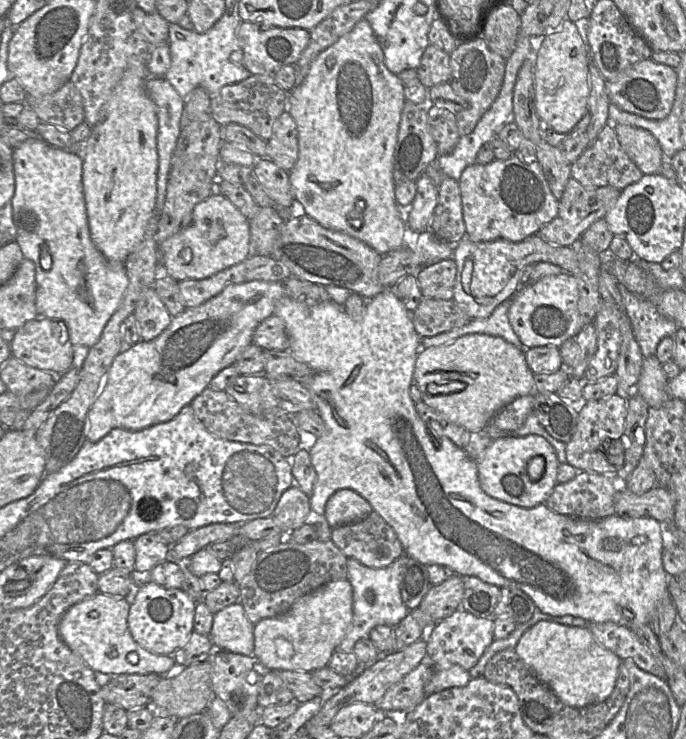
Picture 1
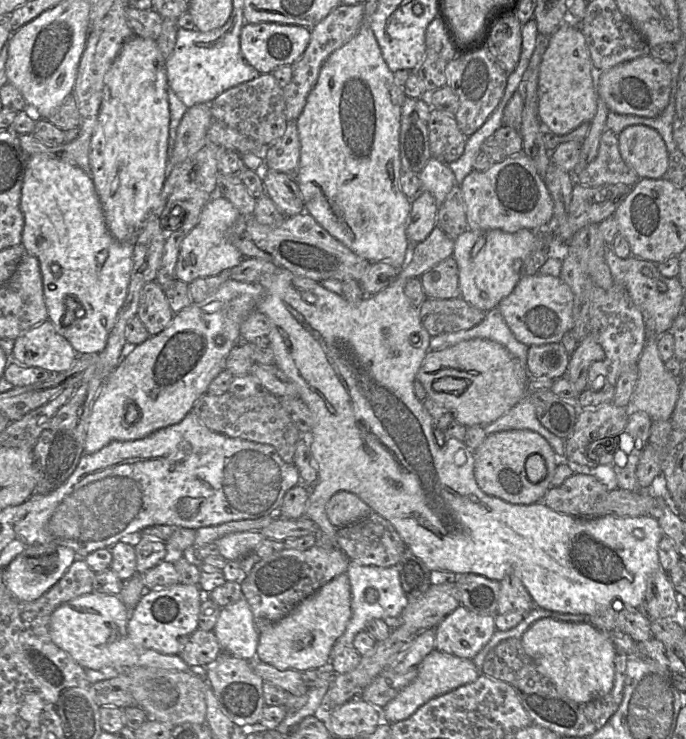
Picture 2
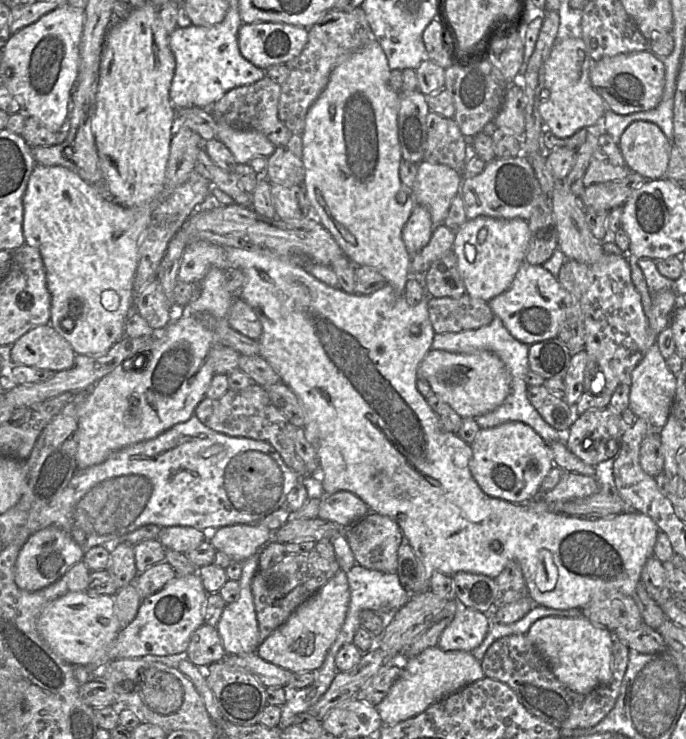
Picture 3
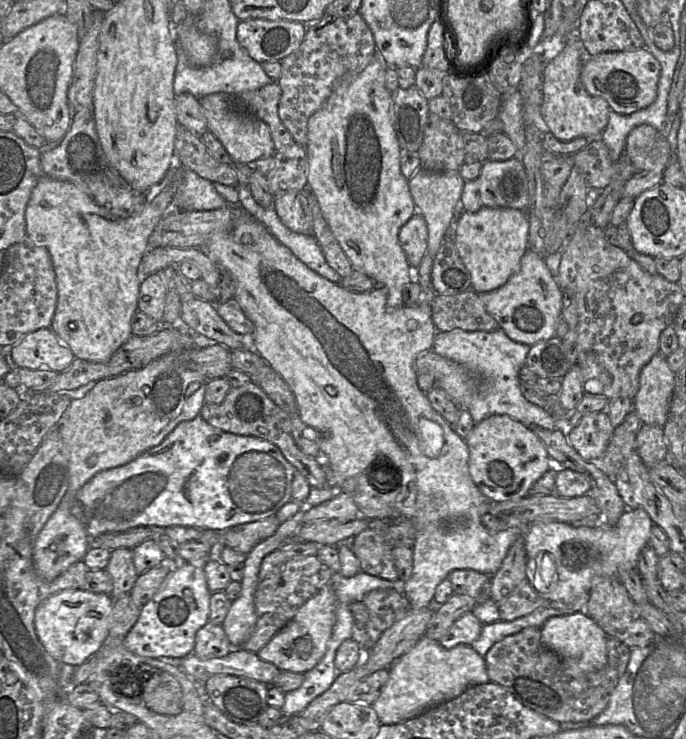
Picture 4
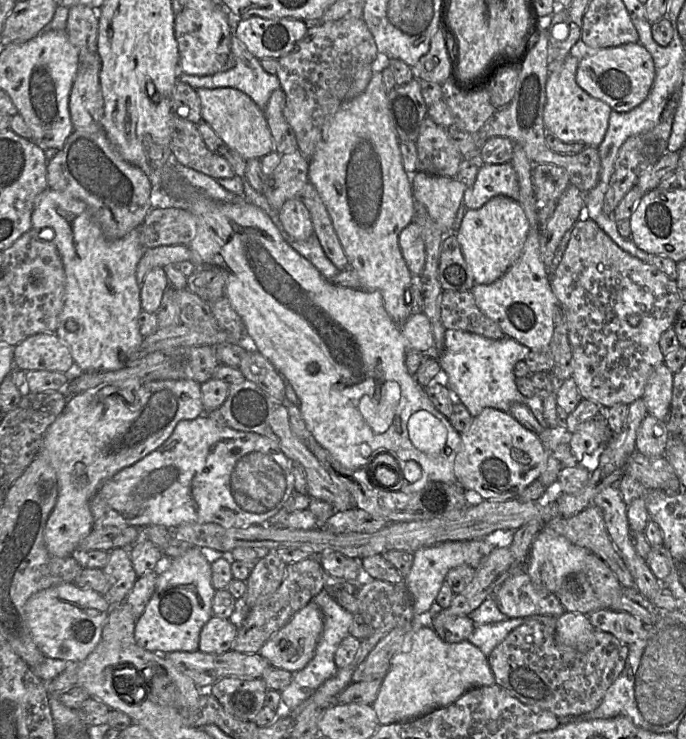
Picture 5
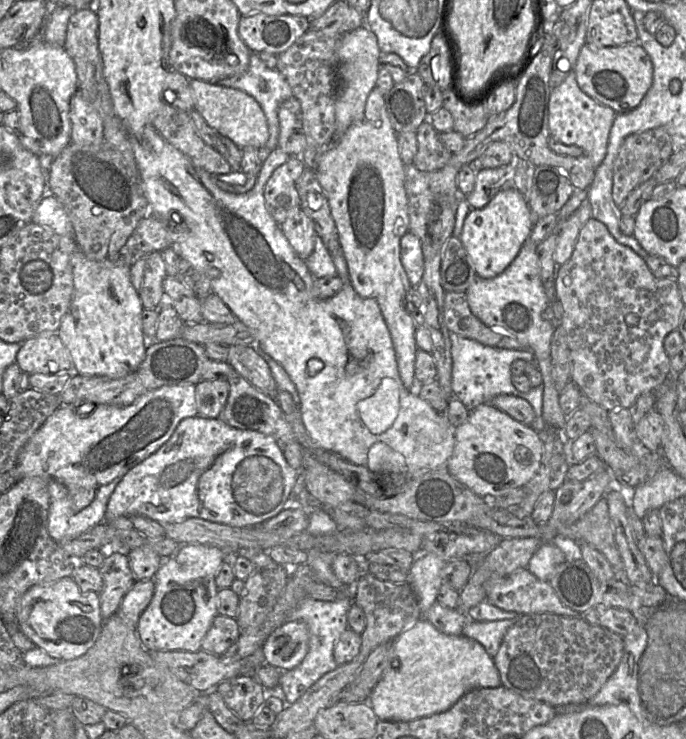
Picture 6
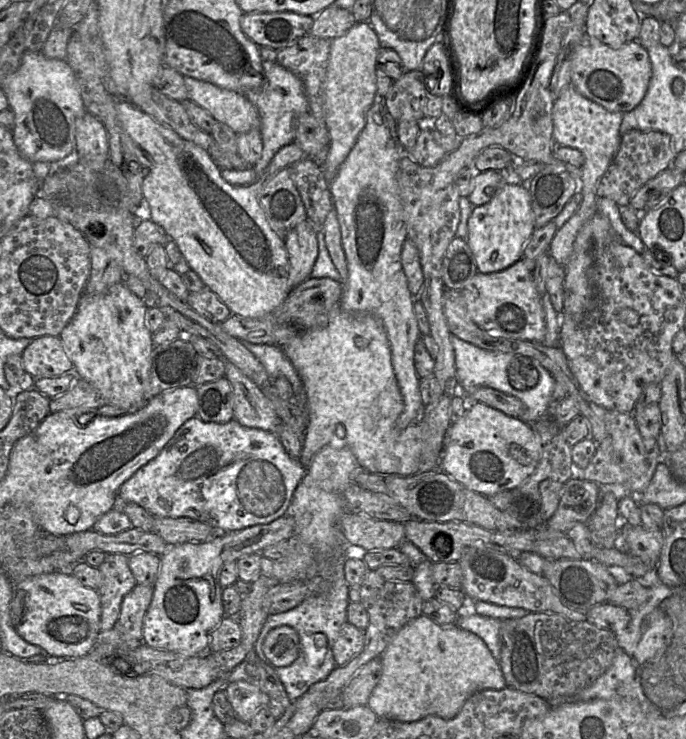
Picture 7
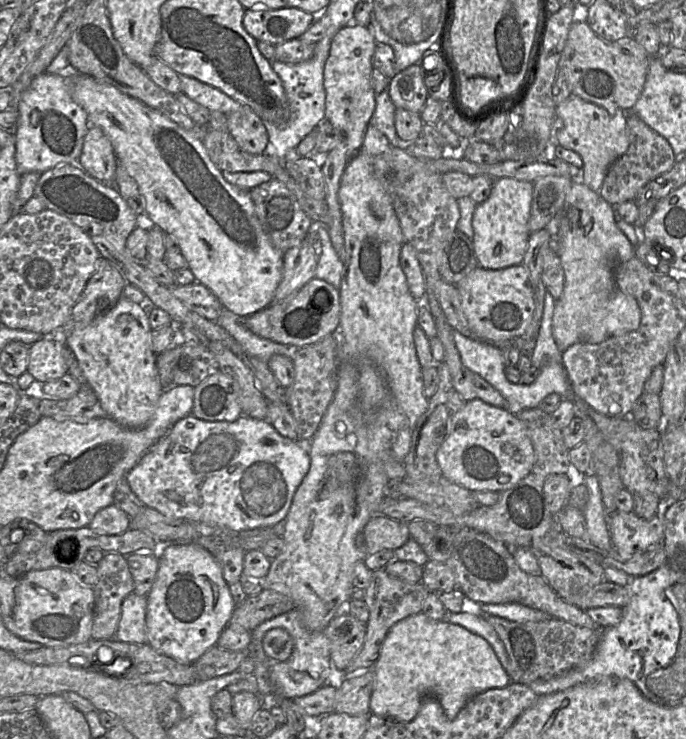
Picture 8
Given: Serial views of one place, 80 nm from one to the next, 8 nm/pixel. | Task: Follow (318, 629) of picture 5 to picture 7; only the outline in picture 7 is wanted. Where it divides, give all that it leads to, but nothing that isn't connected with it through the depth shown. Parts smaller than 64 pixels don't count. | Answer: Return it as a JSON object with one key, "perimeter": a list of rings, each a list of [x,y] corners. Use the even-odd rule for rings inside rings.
{"perimeter":[[[281,626],[268,633],[263,643],[266,662],[274,668],[287,667],[299,656],[300,639],[296,630]]]}

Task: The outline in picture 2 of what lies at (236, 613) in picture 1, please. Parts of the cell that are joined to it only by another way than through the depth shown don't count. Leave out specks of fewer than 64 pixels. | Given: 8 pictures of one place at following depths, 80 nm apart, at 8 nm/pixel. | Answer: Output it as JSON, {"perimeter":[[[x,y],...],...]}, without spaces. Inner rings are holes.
{"perimeter":[[[244,597],[234,604],[221,608],[213,632],[222,652],[247,661],[256,658],[259,632]]]}

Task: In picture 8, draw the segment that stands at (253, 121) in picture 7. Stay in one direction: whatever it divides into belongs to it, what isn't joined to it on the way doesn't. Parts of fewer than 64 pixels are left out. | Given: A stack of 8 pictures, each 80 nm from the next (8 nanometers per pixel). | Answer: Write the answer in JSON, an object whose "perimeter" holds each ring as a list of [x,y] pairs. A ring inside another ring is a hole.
{"perimeter":[[[179,75],[179,78],[181,93],[206,107],[209,111],[219,111],[225,115],[229,115],[242,107],[241,103],[215,87],[184,75]]]}

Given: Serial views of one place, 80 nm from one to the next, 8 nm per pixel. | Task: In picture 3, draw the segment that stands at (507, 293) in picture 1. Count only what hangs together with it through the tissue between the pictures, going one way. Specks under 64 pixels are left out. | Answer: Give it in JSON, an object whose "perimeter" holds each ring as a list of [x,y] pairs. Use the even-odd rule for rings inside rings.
{"perimeter":[[[480,215],[474,219],[467,219],[456,232],[452,248],[457,257],[458,270],[464,281],[466,293],[474,298],[480,298],[488,302],[506,291],[512,284],[521,264],[525,261],[529,241],[530,228],[528,221],[522,218],[504,219]],[[465,244],[470,244],[475,248],[475,257],[471,262],[466,259]]]}

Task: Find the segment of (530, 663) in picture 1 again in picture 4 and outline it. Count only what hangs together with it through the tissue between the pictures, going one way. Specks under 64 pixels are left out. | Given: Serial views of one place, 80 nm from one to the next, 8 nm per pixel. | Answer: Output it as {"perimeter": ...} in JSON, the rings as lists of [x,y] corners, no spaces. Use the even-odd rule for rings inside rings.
{"perimeter":[[[578,612],[548,618],[541,627],[542,643],[556,653],[573,677],[602,669],[607,662],[607,634],[590,616]]]}

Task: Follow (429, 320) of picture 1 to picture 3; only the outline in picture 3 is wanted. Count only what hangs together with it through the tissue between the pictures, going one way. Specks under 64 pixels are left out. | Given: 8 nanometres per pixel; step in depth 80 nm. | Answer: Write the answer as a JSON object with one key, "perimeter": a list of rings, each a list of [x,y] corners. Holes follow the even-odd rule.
{"perimeter":[[[467,293],[461,297],[430,297],[429,319],[435,333],[457,333],[489,325],[494,313],[488,303]]]}

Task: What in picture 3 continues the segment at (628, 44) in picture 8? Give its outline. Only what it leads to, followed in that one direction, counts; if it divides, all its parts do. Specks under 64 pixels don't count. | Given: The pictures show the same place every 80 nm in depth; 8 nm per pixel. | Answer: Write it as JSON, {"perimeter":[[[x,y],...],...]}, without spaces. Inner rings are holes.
{"perimeter":[[[650,50],[606,56],[594,62],[590,81],[603,98],[607,109],[620,115],[654,109],[661,101],[665,86],[665,66]]]}

